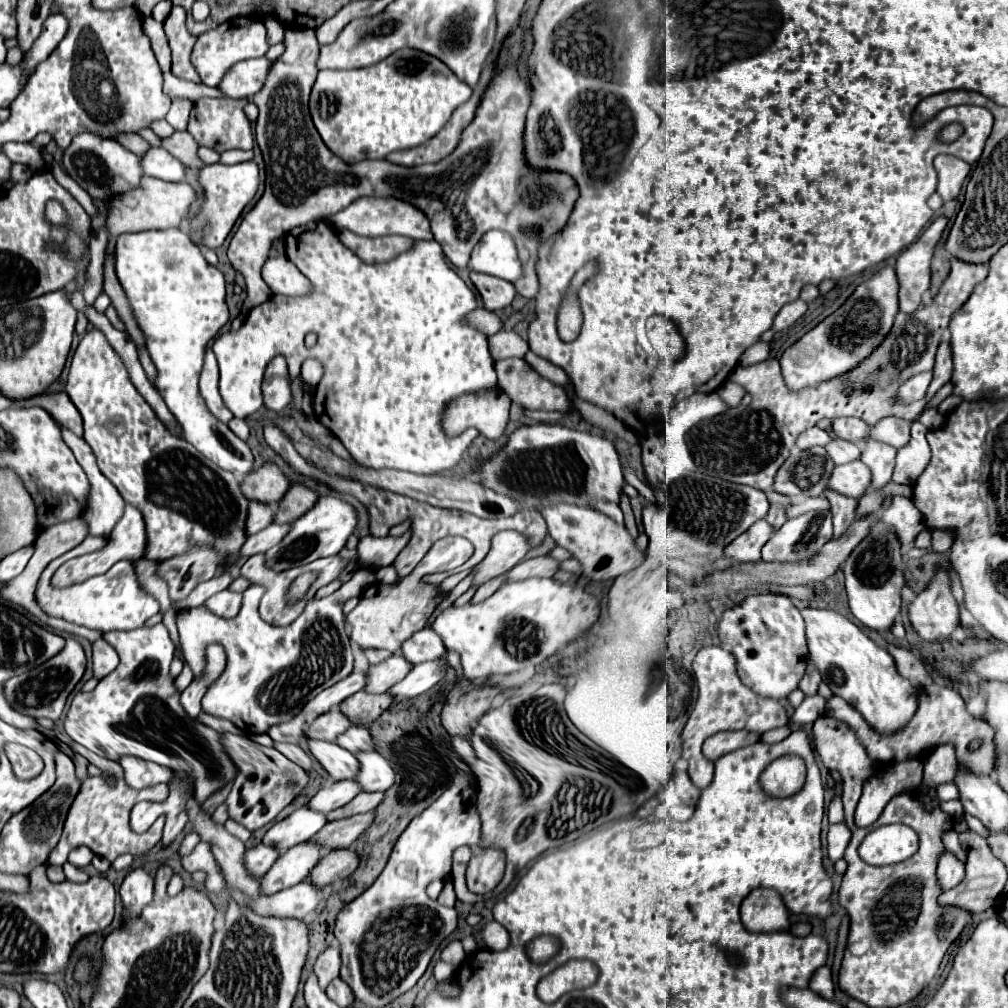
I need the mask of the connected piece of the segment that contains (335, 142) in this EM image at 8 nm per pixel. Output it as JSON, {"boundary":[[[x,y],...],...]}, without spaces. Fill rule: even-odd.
{"boundary":[[[400,49],[370,67],[320,71],[310,95],[310,115],[328,149],[346,163],[358,163],[364,159],[384,159],[392,151],[426,143],[448,123],[452,111],[460,103],[466,103],[470,95],[472,87],[460,81],[440,59],[416,49]]]}

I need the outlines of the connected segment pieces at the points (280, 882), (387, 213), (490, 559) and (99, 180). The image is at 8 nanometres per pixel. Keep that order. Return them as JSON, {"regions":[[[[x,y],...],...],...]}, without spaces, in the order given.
{"regions":[[[[302,843],[300,847],[284,851],[268,869],[268,873],[260,879],[260,893],[272,895],[304,881],[318,861],[320,849],[312,843]]],[[[360,197],[352,205],[348,205],[344,211],[332,215],[328,219],[336,229],[348,229],[356,235],[364,237],[382,237],[382,235],[406,235],[412,239],[422,239],[430,241],[432,231],[430,231],[430,221],[428,217],[414,207],[412,203],[400,201],[396,197]]],[[[498,531],[492,537],[488,555],[470,571],[472,585],[480,587],[488,579],[510,571],[528,553],[528,541],[516,531]]],[[[80,133],[76,135],[76,139],[72,139],[72,143],[68,145],[68,149],[64,151],[64,169],[66,173],[84,189],[88,191],[90,197],[98,199],[98,201],[106,201],[116,193],[122,191],[130,191],[134,187],[138,187],[142,171],[140,171],[140,157],[134,155],[132,151],[126,151],[120,143],[116,143],[114,139],[104,139],[100,135],[94,133]]]]}

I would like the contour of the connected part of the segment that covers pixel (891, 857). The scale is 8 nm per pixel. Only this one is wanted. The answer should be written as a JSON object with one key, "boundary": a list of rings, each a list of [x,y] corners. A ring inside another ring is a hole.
{"boundary":[[[882,825],[868,833],[858,849],[866,863],[894,865],[918,851],[918,835],[908,825]]]}

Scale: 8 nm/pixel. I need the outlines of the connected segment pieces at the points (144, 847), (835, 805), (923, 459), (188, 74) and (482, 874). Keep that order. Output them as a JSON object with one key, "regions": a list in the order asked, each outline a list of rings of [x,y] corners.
{"regions":[[[[74,745],[74,751],[86,755],[86,759],[92,765],[96,765],[98,769],[114,775],[118,779],[118,785],[116,787],[108,787],[102,777],[86,777],[82,781],[80,791],[78,791],[78,795],[76,795],[70,811],[68,811],[68,817],[66,817],[66,823],[64,823],[60,843],[50,853],[48,863],[50,865],[64,865],[68,853],[74,847],[80,847],[80,845],[92,849],[100,857],[106,857],[108,861],[114,861],[122,853],[130,853],[130,855],[144,855],[144,853],[148,853],[162,839],[162,829],[164,829],[164,821],[166,819],[164,817],[158,817],[156,823],[146,833],[134,833],[130,829],[130,811],[132,811],[132,807],[138,801],[164,801],[168,797],[168,785],[160,783],[160,785],[154,785],[154,787],[146,787],[142,791],[136,791],[136,789],[132,789],[132,787],[126,785],[124,771],[122,771],[120,763],[108,761],[104,757],[98,757],[96,753],[86,751],[82,745]]],[[[834,797],[834,799],[832,799],[832,803],[830,803],[830,807],[828,807],[828,819],[830,819],[830,825],[844,821],[844,811],[842,811],[840,797]]],[[[919,421],[912,425],[912,439],[898,449],[896,467],[926,467],[930,461],[930,447],[926,441],[926,427]]],[[[172,7],[168,19],[164,21],[164,31],[172,49],[172,73],[180,79],[200,83],[200,77],[190,63],[190,53],[196,37],[186,29],[186,11],[182,7]]],[[[444,741],[438,743],[456,765],[452,787],[410,821],[378,879],[336,915],[334,935],[342,951],[340,977],[368,1007],[386,1007],[394,997],[412,989],[442,939],[456,929],[456,909],[442,907],[426,895],[426,887],[434,879],[444,879],[451,872],[452,851],[456,847],[472,847],[466,873],[466,885],[472,893],[490,893],[504,877],[504,852],[480,843],[482,823],[476,811],[476,781],[472,779],[472,769],[460,759],[452,745]]]]}

